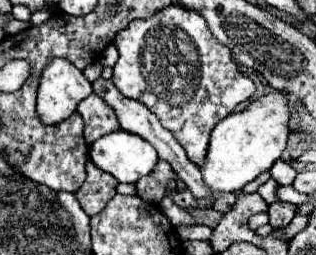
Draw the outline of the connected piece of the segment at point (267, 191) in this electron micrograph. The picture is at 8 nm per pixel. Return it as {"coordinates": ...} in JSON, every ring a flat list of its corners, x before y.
{"coordinates":[[269,178,265,184,261,184,259,186,259,194,261,194,261,198,267,202,267,204,273,204,273,202,277,202,277,196,275,196,275,190,277,190,277,182,273,180,273,178]]}

